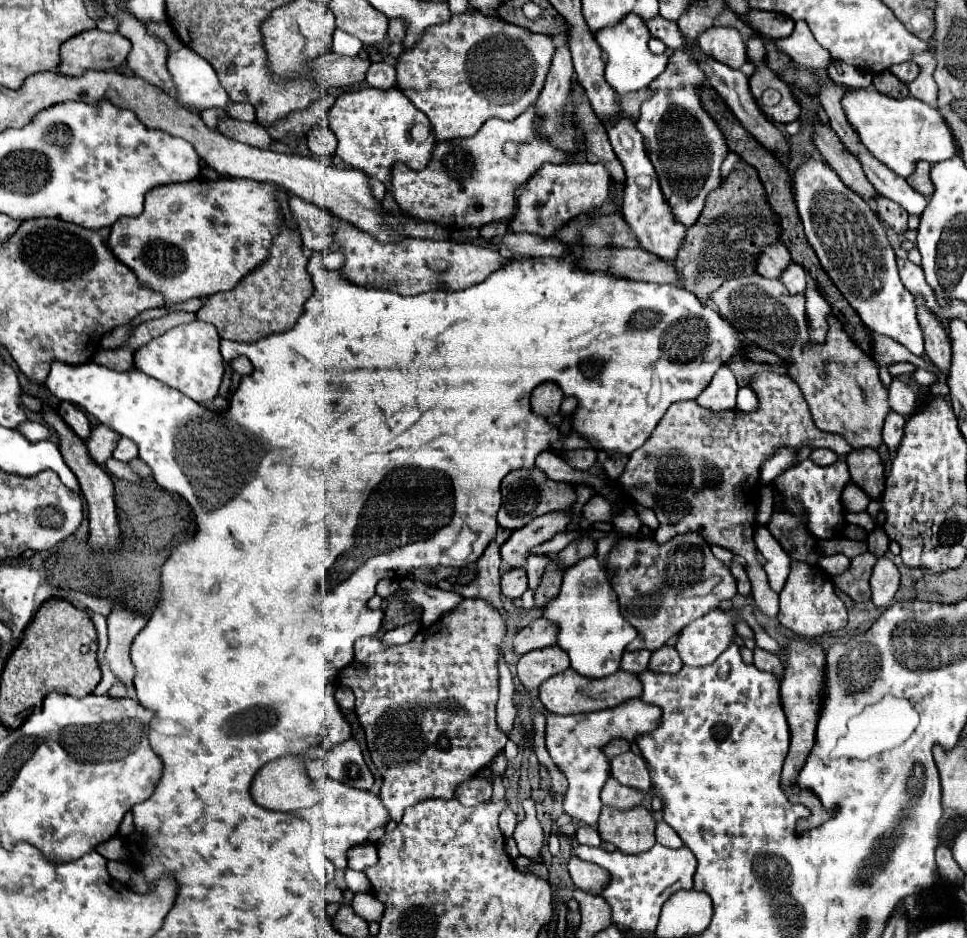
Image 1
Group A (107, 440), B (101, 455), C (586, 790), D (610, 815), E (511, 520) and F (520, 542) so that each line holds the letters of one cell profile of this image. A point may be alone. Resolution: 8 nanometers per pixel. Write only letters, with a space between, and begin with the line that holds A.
A B
C
D
E
F

